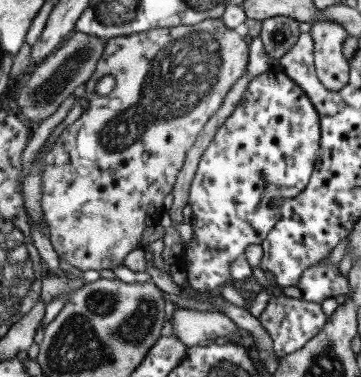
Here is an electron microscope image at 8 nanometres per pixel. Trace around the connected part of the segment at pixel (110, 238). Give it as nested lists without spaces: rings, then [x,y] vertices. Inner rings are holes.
[[[208,18],[203,22],[194,25],[179,25],[169,28],[154,28],[140,33],[132,33],[126,36],[113,37],[107,40],[106,49],[102,57],[96,63],[96,69],[91,78],[85,83],[87,91],[85,97],[88,100],[88,107],[84,107],[82,116],[74,123],[65,127],[56,139],[52,148],[45,154],[45,167],[42,173],[42,211],[49,226],[49,239],[53,248],[62,259],[65,259],[72,267],[84,271],[95,269],[116,269],[123,264],[124,257],[140,247],[140,239],[144,229],[151,225],[160,223],[162,216],[166,213],[164,199],[168,193],[173,193],[174,184],[178,173],[184,165],[188,150],[193,147],[196,138],[225,100],[226,94],[232,89],[234,83],[240,79],[246,71],[250,53],[248,43],[242,35],[234,29],[226,27],[222,18]],[[112,75],[115,79],[115,87],[106,96],[96,92],[96,85],[101,77]]]

